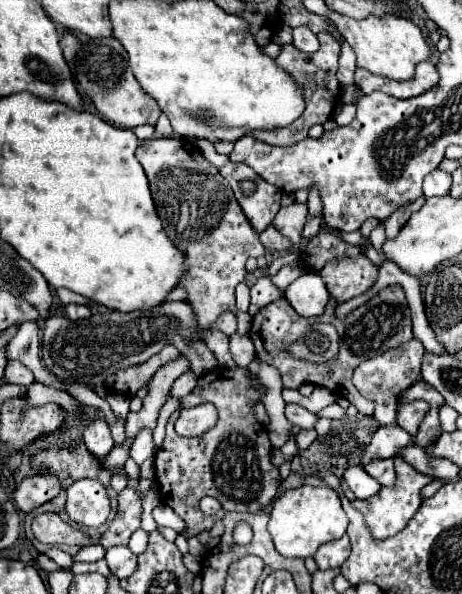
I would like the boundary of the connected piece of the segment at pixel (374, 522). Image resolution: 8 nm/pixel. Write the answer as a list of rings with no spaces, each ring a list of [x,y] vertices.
[[[400,455],[394,457],[394,467],[396,467],[396,483],[392,487],[382,487],[380,493],[376,493],[374,497],[370,497],[366,501],[362,501],[362,499],[354,501],[354,507],[366,517],[366,523],[376,539],[384,539],[384,537],[392,537],[392,535],[400,533],[408,525],[408,521],[414,517],[418,507],[422,505],[422,499],[424,499],[420,495],[422,487],[426,487],[428,483],[434,481],[434,477],[422,475],[410,463],[406,463]]]

